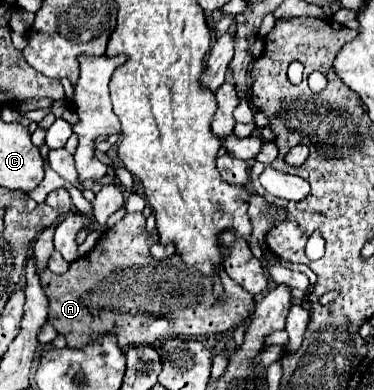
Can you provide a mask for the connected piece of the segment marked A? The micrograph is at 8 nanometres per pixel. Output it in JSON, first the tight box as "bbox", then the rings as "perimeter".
{"bbox":[40,214,254,348],"perimeter":[[[126,214],[120,222],[116,222],[112,228],[108,228],[98,244],[92,248],[90,254],[74,260],[64,274],[54,274],[48,268],[40,274],[40,280],[44,282],[44,292],[48,292],[50,298],[50,314],[48,322],[56,328],[60,336],[66,338],[66,344],[70,348],[82,348],[90,340],[94,340],[98,334],[112,330],[118,336],[118,346],[128,348],[136,344],[154,344],[162,338],[170,336],[206,336],[206,334],[218,334],[226,332],[230,328],[236,328],[240,324],[248,324],[252,310],[254,310],[254,296],[246,292],[240,284],[236,284],[222,268],[216,268],[216,274],[222,280],[224,294],[216,298],[212,294],[214,282],[204,276],[200,270],[190,268],[182,262],[178,254],[166,260],[154,260],[148,252],[148,248],[158,242],[158,232],[146,230],[146,218],[136,214]]]}

